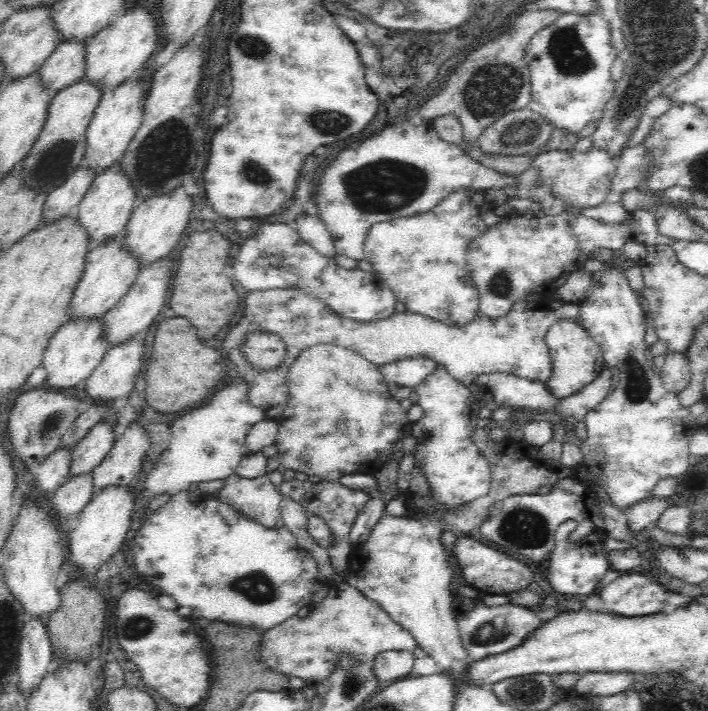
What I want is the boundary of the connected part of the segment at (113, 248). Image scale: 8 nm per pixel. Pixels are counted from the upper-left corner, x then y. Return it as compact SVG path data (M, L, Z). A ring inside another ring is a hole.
M114 240L102 247L89 251L85 257L85 268L77 282L68 306L69 320L72 323L90 323L102 319L113 310L123 296L126 296L130 285L136 278L139 266L130 257L126 247L122 247L123 240Z

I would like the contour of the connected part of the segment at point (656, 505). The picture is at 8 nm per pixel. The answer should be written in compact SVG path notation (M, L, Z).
M650 495L621 509L621 513L627 518L630 531L637 533L647 524L654 524L658 517L672 505L670 502L670 497Z

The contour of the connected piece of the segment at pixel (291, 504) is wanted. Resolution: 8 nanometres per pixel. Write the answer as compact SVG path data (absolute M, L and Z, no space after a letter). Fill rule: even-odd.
M283 498L281 504L281 517L283 526L286 526L292 534L298 537L298 544L310 551L314 559L318 561L318 567L322 568L329 560L326 548L318 546L312 539L307 537L307 514L300 503L289 498Z

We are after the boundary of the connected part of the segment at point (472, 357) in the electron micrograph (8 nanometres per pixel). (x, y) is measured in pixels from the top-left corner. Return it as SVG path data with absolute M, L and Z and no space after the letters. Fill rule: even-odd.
M264 290L262 292L246 292L244 293L244 310L242 310L242 318L235 322L233 326L224 330L222 336L222 350L226 352L228 360L233 366L238 368L240 375L250 383L250 392L248 398L250 404L266 413L280 413L288 402L288 370L294 364L294 361L304 350L312 348L312 346L344 346L348 350L353 350L362 358L375 365L385 365L401 358L426 357L434 360L436 363L442 363L448 372L458 382L465 387L471 387L471 382L476 375L486 374L512 374L517 378L526 378L531 381L546 382L552 378L552 357L550 356L550 347L546 345L546 332L552 325L559 320L577 320L578 306L577 303L562 302L558 309L545 309L537 307L534 309L525 308L525 301L514 303L512 311L505 317L492 320L482 314L466 326L448 326L445 323L434 321L430 318L418 314L412 314L406 311L404 314L394 314L387 320L360 323L352 321L348 318L342 318L330 310L326 309L321 302L318 302L313 296L302 294L301 290ZM268 330L268 332L278 334L282 337L282 341L286 343L286 360L280 368L276 370L266 370L266 372L255 372L251 370L245 360L241 356L238 346L241 340L254 331Z

